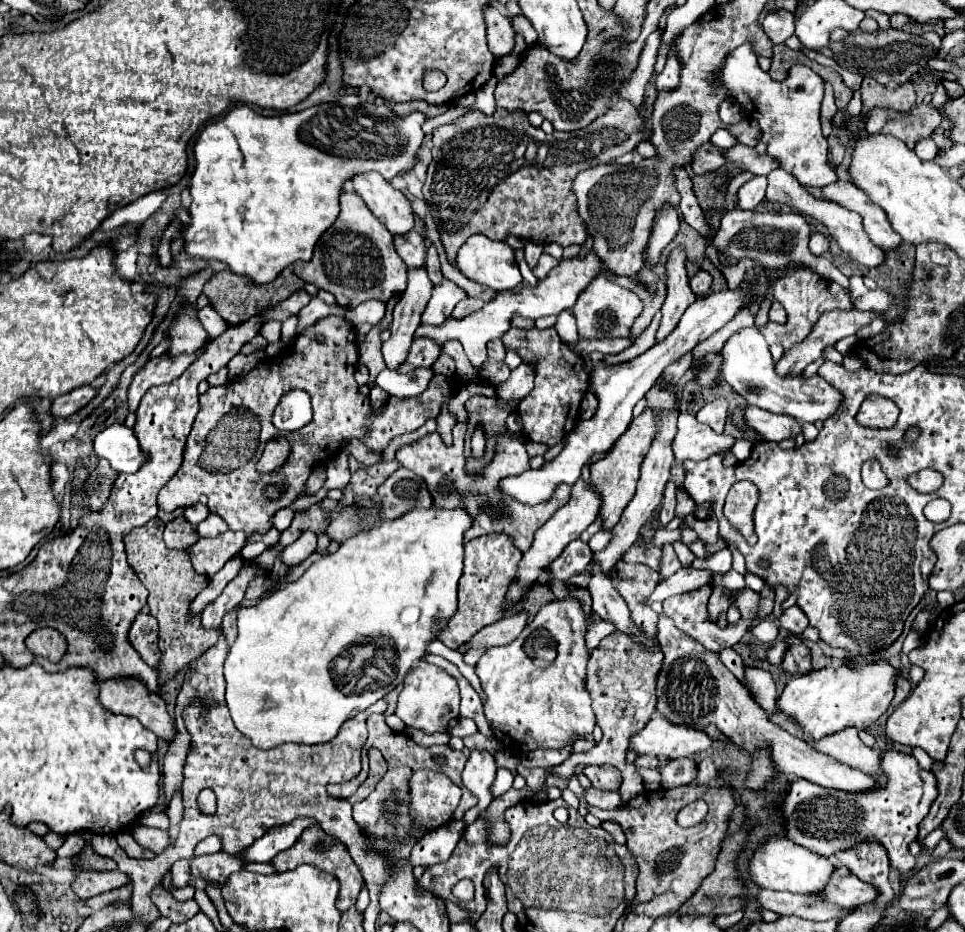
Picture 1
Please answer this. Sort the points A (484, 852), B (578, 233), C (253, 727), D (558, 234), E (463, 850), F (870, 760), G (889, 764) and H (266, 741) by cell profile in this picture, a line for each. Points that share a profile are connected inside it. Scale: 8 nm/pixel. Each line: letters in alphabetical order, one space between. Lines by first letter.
A E
B D
C H
F
G

